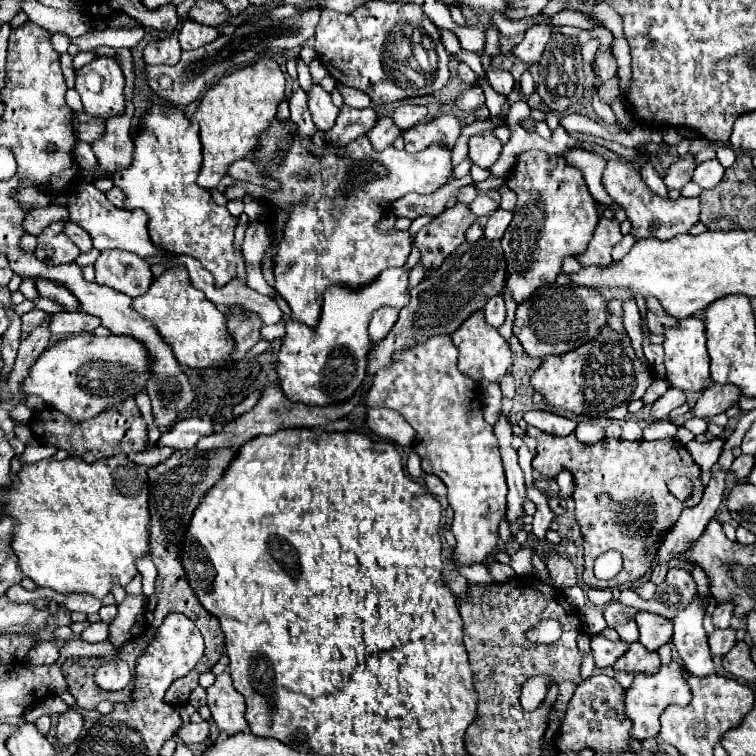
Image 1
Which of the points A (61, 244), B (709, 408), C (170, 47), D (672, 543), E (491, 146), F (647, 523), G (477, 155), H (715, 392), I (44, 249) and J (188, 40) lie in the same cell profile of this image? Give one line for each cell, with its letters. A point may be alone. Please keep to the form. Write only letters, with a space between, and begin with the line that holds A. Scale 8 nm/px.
A I
B H
C
D
E G
F
J

